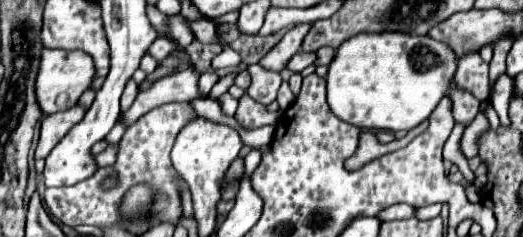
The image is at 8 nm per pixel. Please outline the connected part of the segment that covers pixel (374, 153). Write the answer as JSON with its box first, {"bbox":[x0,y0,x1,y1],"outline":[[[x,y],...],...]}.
{"bbox":[345,122,427,171],"outline":[[[423,122],[423,124],[419,124],[417,128],[409,130],[407,136],[401,139],[395,139],[388,144],[381,144],[371,131],[362,130],[359,136],[358,149],[353,156],[346,160],[345,168],[349,171],[357,170],[375,158],[403,148],[403,146],[407,146],[415,136],[419,136],[425,128],[427,128],[427,122]]]}

